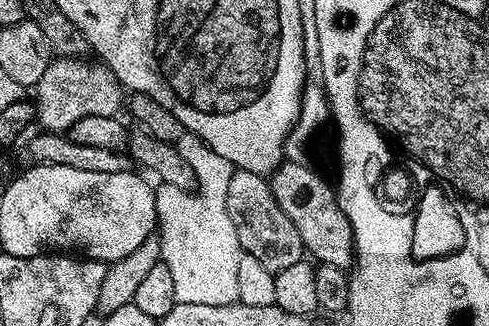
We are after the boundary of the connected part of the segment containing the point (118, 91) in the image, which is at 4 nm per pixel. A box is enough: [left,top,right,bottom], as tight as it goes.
[34,57,126,132]

